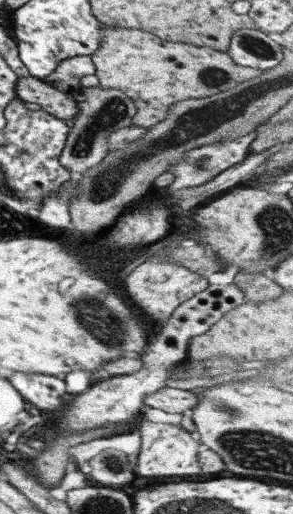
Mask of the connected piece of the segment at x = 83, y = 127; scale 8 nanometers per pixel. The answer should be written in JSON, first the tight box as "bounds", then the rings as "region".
{"bounds":[58,87,136,176],"region":[[[80,87],[74,93],[73,99],[78,111],[72,121],[58,161],[72,175],[79,176],[85,169],[91,168],[106,155],[108,151],[106,138],[109,134],[132,124],[132,116],[136,108],[133,101],[117,89]]]}

